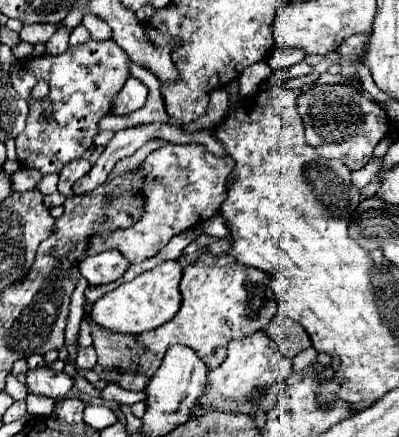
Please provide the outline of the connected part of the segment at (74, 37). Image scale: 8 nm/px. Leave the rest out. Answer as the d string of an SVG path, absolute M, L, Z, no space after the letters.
M78 24L74 30L72 30L72 34L70 34L70 44L72 46L78 46L78 44L84 44L86 40L90 40L92 36L90 36L90 32L82 26L82 24Z

